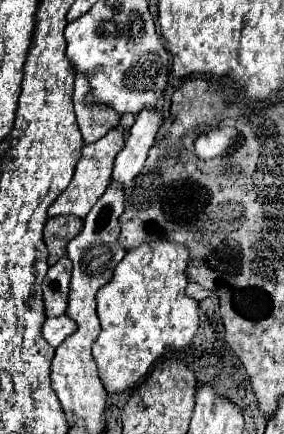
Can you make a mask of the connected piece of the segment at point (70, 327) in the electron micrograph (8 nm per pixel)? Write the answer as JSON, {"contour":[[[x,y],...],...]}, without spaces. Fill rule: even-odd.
{"contour":[[[56,316],[56,318],[46,318],[42,326],[42,336],[52,348],[58,348],[70,334],[76,332],[76,322],[70,316]]]}

